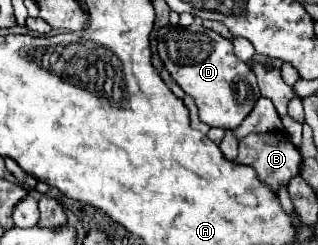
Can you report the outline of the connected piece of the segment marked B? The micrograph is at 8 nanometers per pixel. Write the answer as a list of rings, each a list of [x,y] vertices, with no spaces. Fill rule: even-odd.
[[[251,133],[247,137],[243,137],[239,141],[239,155],[235,159],[235,163],[239,165],[249,165],[255,169],[257,179],[261,183],[265,183],[267,187],[271,187],[275,193],[279,193],[279,189],[287,187],[289,181],[299,175],[301,171],[301,155],[297,151],[297,147],[289,141],[289,137],[285,133]]]

